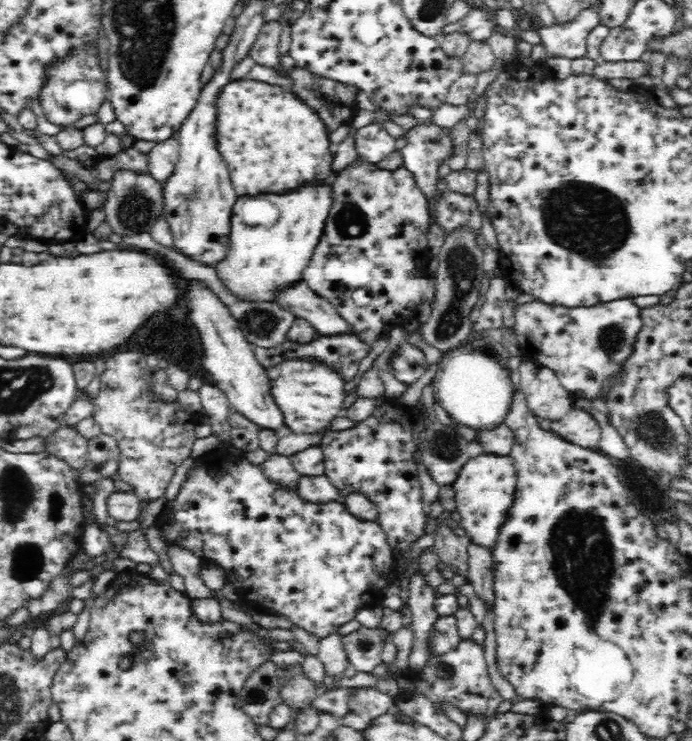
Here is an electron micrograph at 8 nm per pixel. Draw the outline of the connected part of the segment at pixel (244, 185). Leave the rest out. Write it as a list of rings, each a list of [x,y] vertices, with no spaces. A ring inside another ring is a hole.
[[[250,78],[236,79],[230,82],[230,86],[222,89],[222,98],[218,98],[218,146],[222,150],[222,156],[228,162],[230,168],[230,178],[232,178],[232,186],[236,190],[238,196],[244,194],[262,194],[262,192],[272,192],[272,194],[286,194],[290,190],[298,190],[304,186],[326,186],[330,182],[330,178],[334,178],[334,162],[332,162],[332,152],[330,152],[330,138],[328,138],[328,128],[326,124],[320,120],[320,116],[300,98],[296,98],[292,92],[286,92],[276,85],[270,86],[265,82],[258,82]]]

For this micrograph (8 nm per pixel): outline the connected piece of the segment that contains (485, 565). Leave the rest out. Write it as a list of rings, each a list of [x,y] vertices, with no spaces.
[[[467,541],[466,574],[470,577],[478,597],[492,607],[493,590],[491,589],[492,549],[488,545]]]

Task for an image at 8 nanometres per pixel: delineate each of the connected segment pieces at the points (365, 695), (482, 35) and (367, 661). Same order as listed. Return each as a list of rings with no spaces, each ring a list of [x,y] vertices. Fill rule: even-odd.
[[[372,687],[362,688],[350,700],[350,712],[368,715],[372,719],[388,713],[394,706],[397,706],[395,695]]]
[[[487,6],[470,7],[467,15],[456,23],[448,24],[448,26],[444,28],[444,33],[456,29],[470,33],[472,40],[488,39],[494,32],[499,30],[494,12]]]
[[[364,627],[346,635],[346,649],[350,662],[360,672],[372,672],[382,661],[382,650],[386,646],[388,633],[385,629]]]

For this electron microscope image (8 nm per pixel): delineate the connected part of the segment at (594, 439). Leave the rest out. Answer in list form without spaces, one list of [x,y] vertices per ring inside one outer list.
[[[574,407],[562,418],[550,422],[549,431],[576,446],[596,450],[601,429],[586,411]]]

